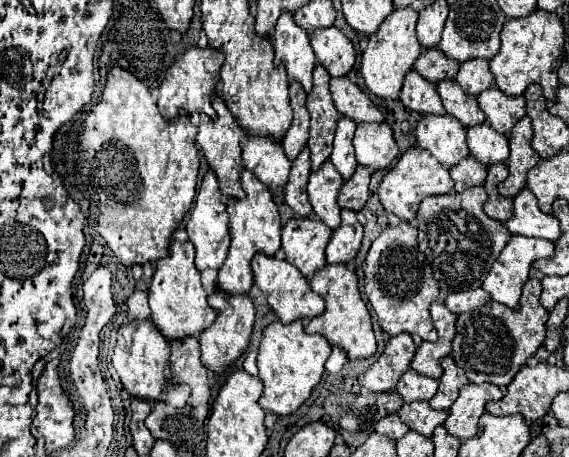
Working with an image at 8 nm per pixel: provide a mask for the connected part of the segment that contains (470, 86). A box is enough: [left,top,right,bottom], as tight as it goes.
[455,60,495,98]

